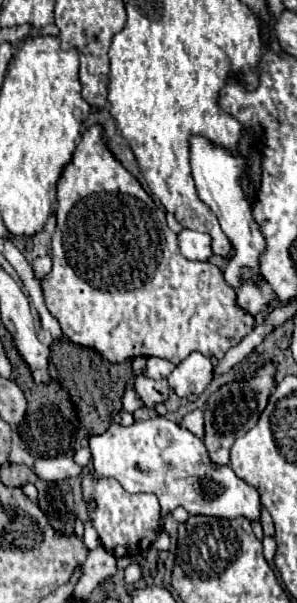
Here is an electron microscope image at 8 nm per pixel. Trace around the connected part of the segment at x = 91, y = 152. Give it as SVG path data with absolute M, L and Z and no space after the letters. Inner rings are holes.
M99 125L83 133L57 185L53 269L41 281L49 313L73 343L99 351L111 363L133 357L163 357L179 365L195 351L223 359L255 327L255 317L237 305L235 289L225 283L217 265L189 261L179 253L177 233L165 223L165 209L157 207L139 181L109 153L101 133Z

